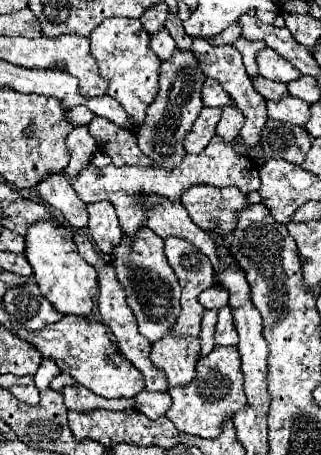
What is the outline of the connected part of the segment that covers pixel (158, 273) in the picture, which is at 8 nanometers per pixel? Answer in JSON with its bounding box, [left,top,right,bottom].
[110,228,180,344]

